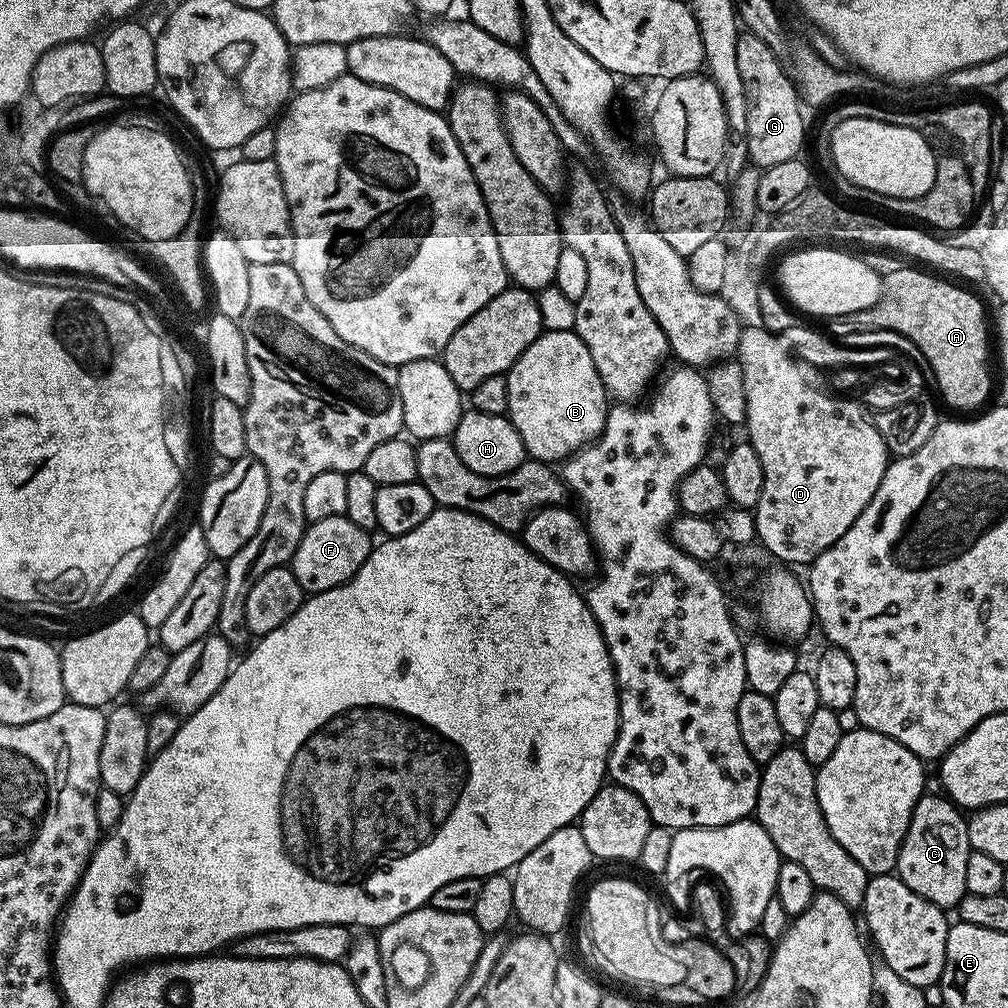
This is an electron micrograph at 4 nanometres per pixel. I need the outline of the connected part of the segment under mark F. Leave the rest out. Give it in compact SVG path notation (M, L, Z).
M347 516L322 518L311 521L305 527L302 538L298 542L298 550L294 550L290 567L294 578L298 578L298 586L306 594L315 594L334 590L334 586L342 586L368 560L374 547L369 529L354 526Z

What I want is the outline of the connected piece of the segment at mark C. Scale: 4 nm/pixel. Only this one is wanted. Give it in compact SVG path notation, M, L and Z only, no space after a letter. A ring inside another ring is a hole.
M925 794L914 806L912 821L906 830L894 872L902 882L906 882L906 886L910 886L910 890L914 890L914 894L939 908L955 909L968 890L966 862L969 851L965 813L943 794Z

